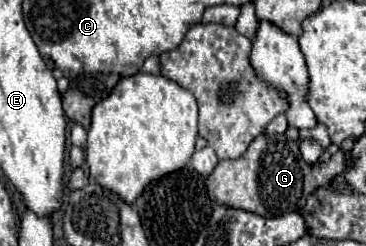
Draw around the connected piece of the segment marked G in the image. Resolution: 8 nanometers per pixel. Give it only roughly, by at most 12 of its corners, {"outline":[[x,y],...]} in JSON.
{"outline":[[259,135],[219,161],[219,205],[279,217],[299,211],[345,167],[343,151],[311,167],[297,141]]}

